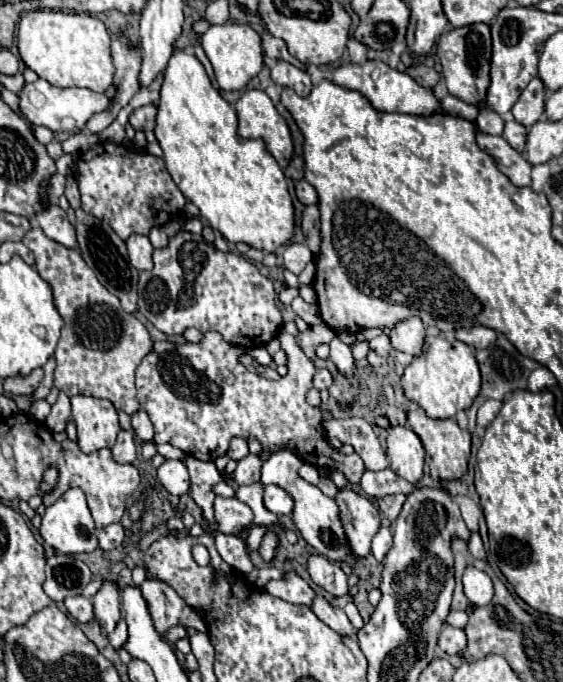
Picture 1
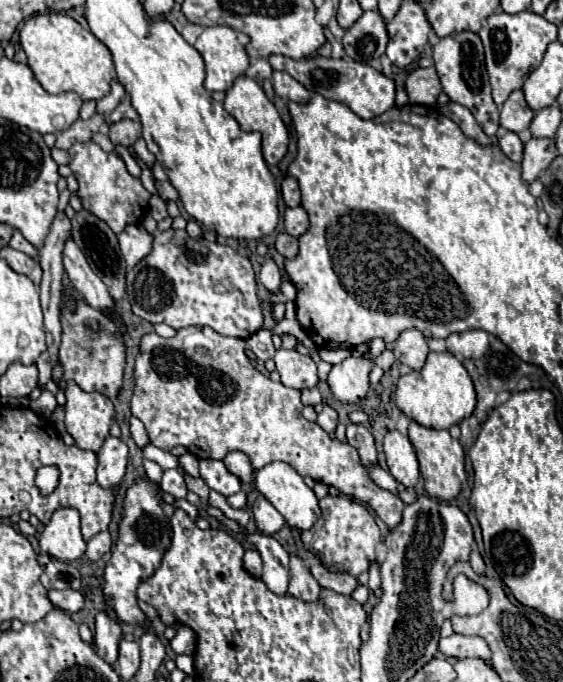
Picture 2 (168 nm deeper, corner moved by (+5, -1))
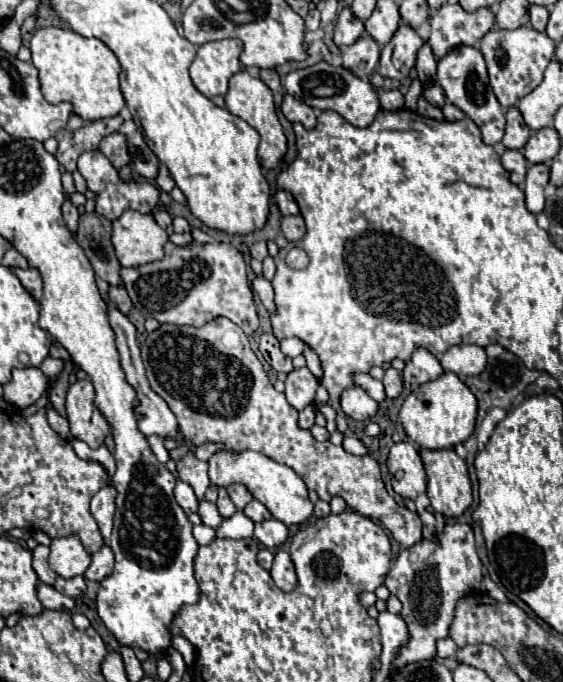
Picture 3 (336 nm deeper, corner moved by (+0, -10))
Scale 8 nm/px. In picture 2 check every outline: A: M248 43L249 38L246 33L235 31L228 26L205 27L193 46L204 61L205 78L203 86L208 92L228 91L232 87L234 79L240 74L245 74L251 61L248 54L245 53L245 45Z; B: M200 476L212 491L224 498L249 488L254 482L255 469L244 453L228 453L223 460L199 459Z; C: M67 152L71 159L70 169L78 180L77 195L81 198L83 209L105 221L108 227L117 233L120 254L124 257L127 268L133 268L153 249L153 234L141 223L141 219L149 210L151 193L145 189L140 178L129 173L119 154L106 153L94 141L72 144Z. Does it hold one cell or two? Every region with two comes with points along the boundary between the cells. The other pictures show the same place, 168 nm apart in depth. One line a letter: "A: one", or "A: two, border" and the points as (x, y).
A: one
B: two, border (223, 460), (223, 465), (244, 488)
C: two, border (140, 222), (128, 223), (118, 234)

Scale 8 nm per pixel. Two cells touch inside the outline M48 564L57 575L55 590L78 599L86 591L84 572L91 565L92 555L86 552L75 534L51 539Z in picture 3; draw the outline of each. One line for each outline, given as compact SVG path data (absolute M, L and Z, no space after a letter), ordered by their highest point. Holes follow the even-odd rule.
M75 534L51 539L48 564L62 578L84 575L91 565L92 555L86 552Z
M57 575L57 579L52 584L55 590L66 594L70 598L78 599L86 591L86 580L84 575L74 576L73 578L62 578Z

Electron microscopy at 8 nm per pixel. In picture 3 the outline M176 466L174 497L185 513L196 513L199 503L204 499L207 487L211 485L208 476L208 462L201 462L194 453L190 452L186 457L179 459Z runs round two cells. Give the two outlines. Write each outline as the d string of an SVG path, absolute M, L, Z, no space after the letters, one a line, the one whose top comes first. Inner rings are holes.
M190 452L186 457L179 459L176 462L176 466L176 479L187 482L193 488L193 493L197 497L198 503L201 503L207 487L211 485L208 476L208 462L201 462L195 457L194 453Z
M176 479L174 497L185 513L196 513L198 511L199 503L197 497L193 493L193 488L187 482Z

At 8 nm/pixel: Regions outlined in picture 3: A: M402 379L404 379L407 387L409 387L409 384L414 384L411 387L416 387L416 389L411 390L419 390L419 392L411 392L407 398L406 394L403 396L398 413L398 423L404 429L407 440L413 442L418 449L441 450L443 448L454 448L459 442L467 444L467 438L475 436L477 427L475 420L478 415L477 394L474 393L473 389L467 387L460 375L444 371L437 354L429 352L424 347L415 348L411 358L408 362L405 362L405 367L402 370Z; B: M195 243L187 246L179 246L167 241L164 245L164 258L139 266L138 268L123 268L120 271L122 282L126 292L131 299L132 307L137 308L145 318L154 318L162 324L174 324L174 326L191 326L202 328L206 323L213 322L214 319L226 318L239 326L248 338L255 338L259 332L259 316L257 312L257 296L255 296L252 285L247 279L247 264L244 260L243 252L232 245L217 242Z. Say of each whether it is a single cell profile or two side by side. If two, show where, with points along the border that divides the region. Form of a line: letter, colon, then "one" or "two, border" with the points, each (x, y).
A: two, border (443, 370), (434, 379), (415, 386)
B: one

